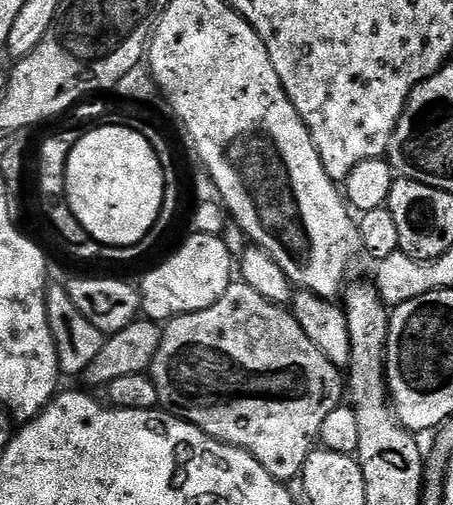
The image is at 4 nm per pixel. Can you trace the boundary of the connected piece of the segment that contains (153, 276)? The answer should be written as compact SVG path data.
M191 234L191 239L182 243L182 248L175 255L170 255L159 267L154 267L140 282L140 294L142 297L141 314L147 319L155 321L169 321L178 315L196 313L200 309L208 309L230 288L232 276L236 271L235 256L228 253L228 245L224 245L221 235Z

